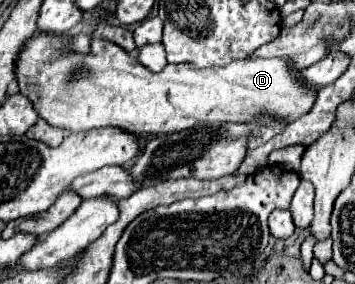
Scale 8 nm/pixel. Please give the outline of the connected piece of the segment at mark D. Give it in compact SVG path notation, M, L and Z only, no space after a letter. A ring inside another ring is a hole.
M38 32L28 40L26 48L22 48L20 52L20 60L16 64L16 78L20 82L20 94L24 94L36 108L38 116L44 118L48 124L56 126L56 128L68 128L70 132L86 132L92 128L106 128L106 126L114 126L114 128L122 128L134 136L150 136L150 134L174 134L174 132L182 132L192 128L194 124L202 122L202 124L212 124L212 122L252 122L258 116L282 116L282 120L296 120L298 116L302 116L306 110L310 110L314 106L316 96L310 96L310 92L302 92L302 88L298 88L298 84L294 84L294 74L288 68L288 64L284 64L284 60L278 58L270 58L270 60L244 60L244 62L230 62L228 66L214 66L214 68L196 68L192 64L168 64L162 72L152 74L148 68L144 68L134 56L130 56L128 52L122 52L122 48L118 48L116 44L110 44L106 40L92 40L92 50L86 56L78 56L76 52L66 52L66 56L62 56L62 44L66 44L68 36L38 36Z

